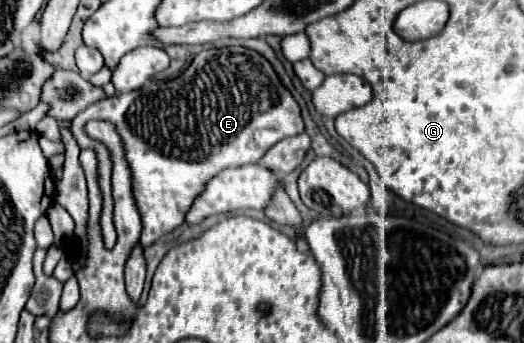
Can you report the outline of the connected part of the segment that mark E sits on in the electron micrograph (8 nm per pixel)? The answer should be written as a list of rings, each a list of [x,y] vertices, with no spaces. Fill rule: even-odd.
[[[242,46],[202,50],[174,80],[148,80],[140,90],[90,104],[72,120],[72,132],[82,150],[92,148],[100,156],[100,188],[104,190],[104,214],[100,222],[106,248],[116,244],[110,182],[112,162],[110,150],[86,134],[84,126],[88,120],[108,120],[124,138],[132,166],[134,198],[144,222],[142,248],[176,230],[194,200],[220,170],[256,164],[272,144],[304,132],[300,108],[280,84],[272,66],[258,52]]]

